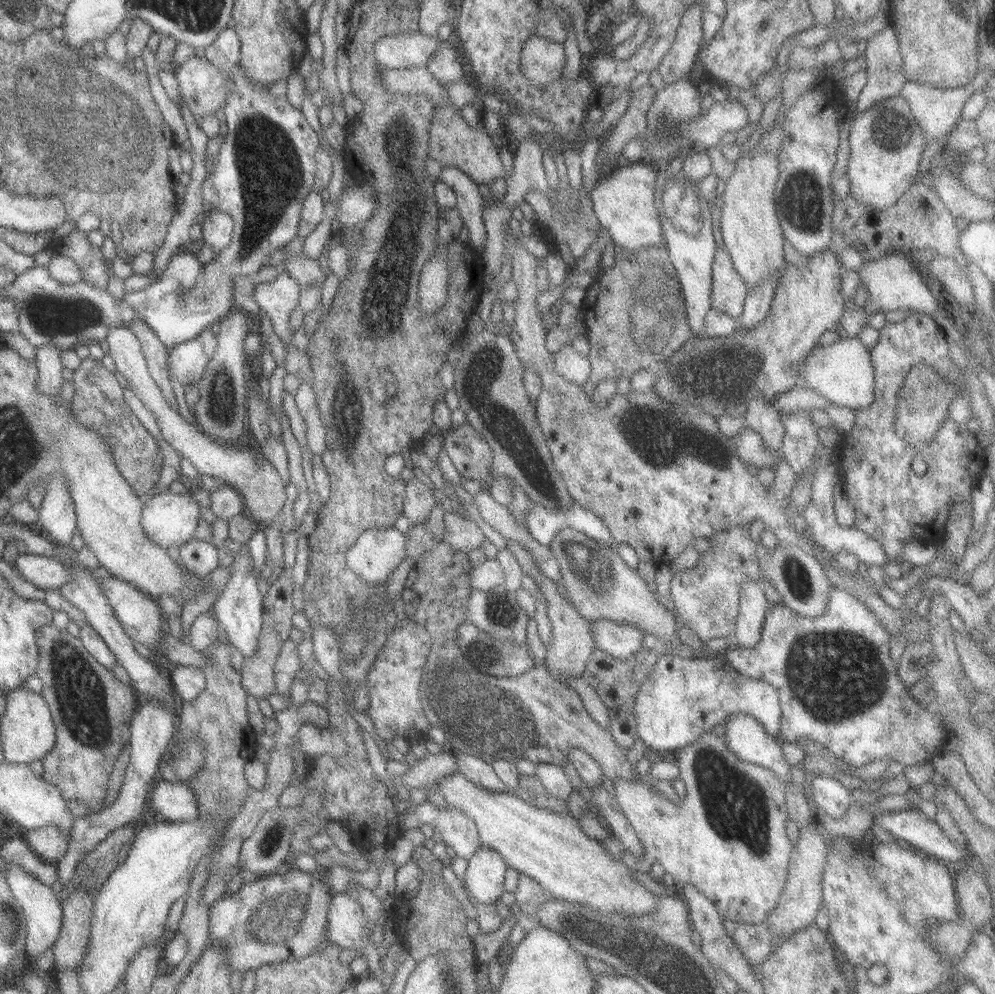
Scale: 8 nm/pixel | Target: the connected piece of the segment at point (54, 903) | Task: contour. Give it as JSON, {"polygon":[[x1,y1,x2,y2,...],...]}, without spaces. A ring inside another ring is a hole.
{"polygon":[[5,862,5,882,9,890,9,894,13,896,18,910,23,915,24,929,25,929,25,942,24,952,27,960,34,963,36,957,42,955,49,949,61,929,61,906,57,896,53,894,50,887,43,886,35,878,25,873,21,868]]}

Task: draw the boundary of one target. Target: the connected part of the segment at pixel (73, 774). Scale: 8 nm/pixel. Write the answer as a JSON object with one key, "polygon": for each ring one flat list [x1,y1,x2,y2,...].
{"polygon":[[53,624,42,626,35,632,35,644,38,661,34,674,38,676,43,687,39,693,46,702,52,723,54,724,54,743,51,750,40,760,42,776,51,783,68,801,76,802,88,812,100,811,101,801,107,791,107,778,120,749,128,741,130,732,128,724,131,711,139,707,130,686,125,686,110,670,103,668,84,648,80,640,70,635,65,629,57,629]]}

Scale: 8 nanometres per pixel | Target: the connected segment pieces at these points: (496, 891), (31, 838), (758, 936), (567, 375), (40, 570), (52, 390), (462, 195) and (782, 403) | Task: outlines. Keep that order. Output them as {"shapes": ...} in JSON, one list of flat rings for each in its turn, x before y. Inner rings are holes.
{"shapes":[[[479,847,466,861,463,883,472,903,492,905,503,891,506,862,489,847]],[[54,826,28,830,23,839,27,846,41,859,56,862,66,851,68,841]],[[723,919,721,927,725,934,733,940,749,967,756,968,767,959,773,940,771,940,765,922,749,925]],[[567,343,554,354,552,363,554,371,573,385,582,387,588,379,590,364,587,355,579,354]],[[29,553,18,554,12,566,23,578,41,590,60,590,60,586,70,580,67,569,51,556,33,555]],[[38,346,34,349,33,361,36,364,36,388,39,395,55,395,61,391,61,351,54,346]],[[443,166,438,180,455,193,455,208,459,218,469,232,468,243,480,255,486,241,483,210,480,208,478,186,466,174,454,166]],[[800,383,793,385,787,392,780,393,772,401,779,415,791,415,797,411,822,410,829,405,825,398,817,395,811,388]]]}

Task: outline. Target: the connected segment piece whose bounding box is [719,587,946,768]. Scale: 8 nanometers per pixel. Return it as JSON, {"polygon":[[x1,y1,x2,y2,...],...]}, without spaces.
{"polygon":[[830,588,827,595,827,602,825,610,815,618,799,616,790,608,783,606,781,603,771,605,765,613,759,640,749,648,733,647,728,645,719,655,724,657,724,661,735,672,743,675,745,678,765,682,775,687,779,699,780,721,778,724,778,738,780,742,800,743,806,745,808,748,821,750,822,752,829,752,829,755,834,755,841,765,848,768,863,767,865,764,878,759,891,756,893,761,904,764,905,767,915,765,917,763,929,762,929,758,941,749,944,744,946,731,941,728,940,721,937,715,930,712,925,708,926,704,922,700,913,698,909,693,909,688,903,686,897,674,895,674,896,663,891,662,889,658,888,643,890,637,886,630,880,625,878,618,857,598,853,598,844,590,838,588]]}

